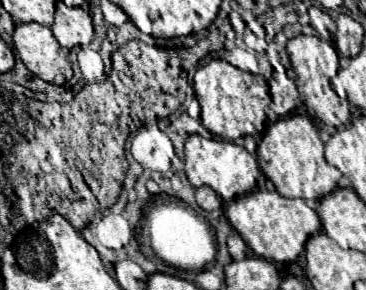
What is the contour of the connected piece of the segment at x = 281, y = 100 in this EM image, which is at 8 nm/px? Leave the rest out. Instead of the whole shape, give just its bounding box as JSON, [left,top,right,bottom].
[269,58,297,116]

